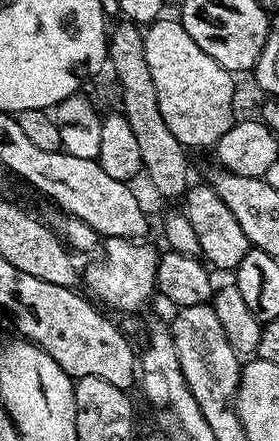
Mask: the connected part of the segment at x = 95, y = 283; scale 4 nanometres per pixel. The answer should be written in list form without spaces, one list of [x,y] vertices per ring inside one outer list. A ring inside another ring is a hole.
[[[108,237],[100,244],[99,254],[93,257],[98,259],[91,260],[86,267],[84,265],[84,290],[98,304],[106,303],[101,305],[106,308],[114,307],[117,311],[123,311],[122,313],[135,313],[152,295],[155,295],[159,251],[145,242],[123,237]]]

